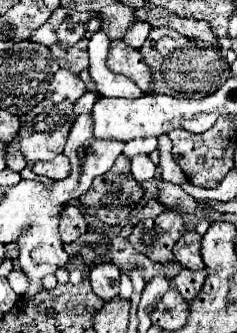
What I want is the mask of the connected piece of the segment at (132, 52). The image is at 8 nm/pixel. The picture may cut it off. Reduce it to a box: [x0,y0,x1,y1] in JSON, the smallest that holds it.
[108,39,152,91]

